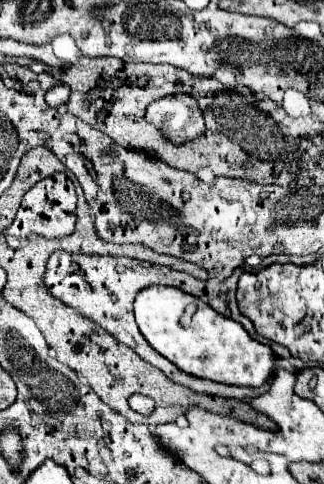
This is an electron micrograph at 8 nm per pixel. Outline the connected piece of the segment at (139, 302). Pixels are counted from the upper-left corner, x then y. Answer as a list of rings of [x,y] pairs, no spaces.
[[[151,285],[135,299],[135,321],[147,343],[181,371],[237,387],[261,387],[275,373],[277,357],[269,345],[249,337],[245,327],[221,317],[199,297],[177,287]]]

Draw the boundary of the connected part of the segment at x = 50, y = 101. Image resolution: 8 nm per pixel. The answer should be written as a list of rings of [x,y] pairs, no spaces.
[[[57,85],[57,87],[49,89],[49,91],[47,91],[47,95],[45,95],[47,105],[49,105],[49,107],[53,107],[53,109],[65,107],[67,99],[69,99],[69,87],[67,87],[67,85]]]

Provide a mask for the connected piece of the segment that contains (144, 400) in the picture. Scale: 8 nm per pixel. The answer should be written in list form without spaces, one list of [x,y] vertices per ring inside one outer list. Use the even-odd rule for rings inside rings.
[[[131,395],[131,397],[129,397],[129,405],[131,405],[135,411],[143,413],[143,415],[151,413],[153,407],[155,407],[153,399],[151,399],[151,397],[145,397],[145,395]]]

